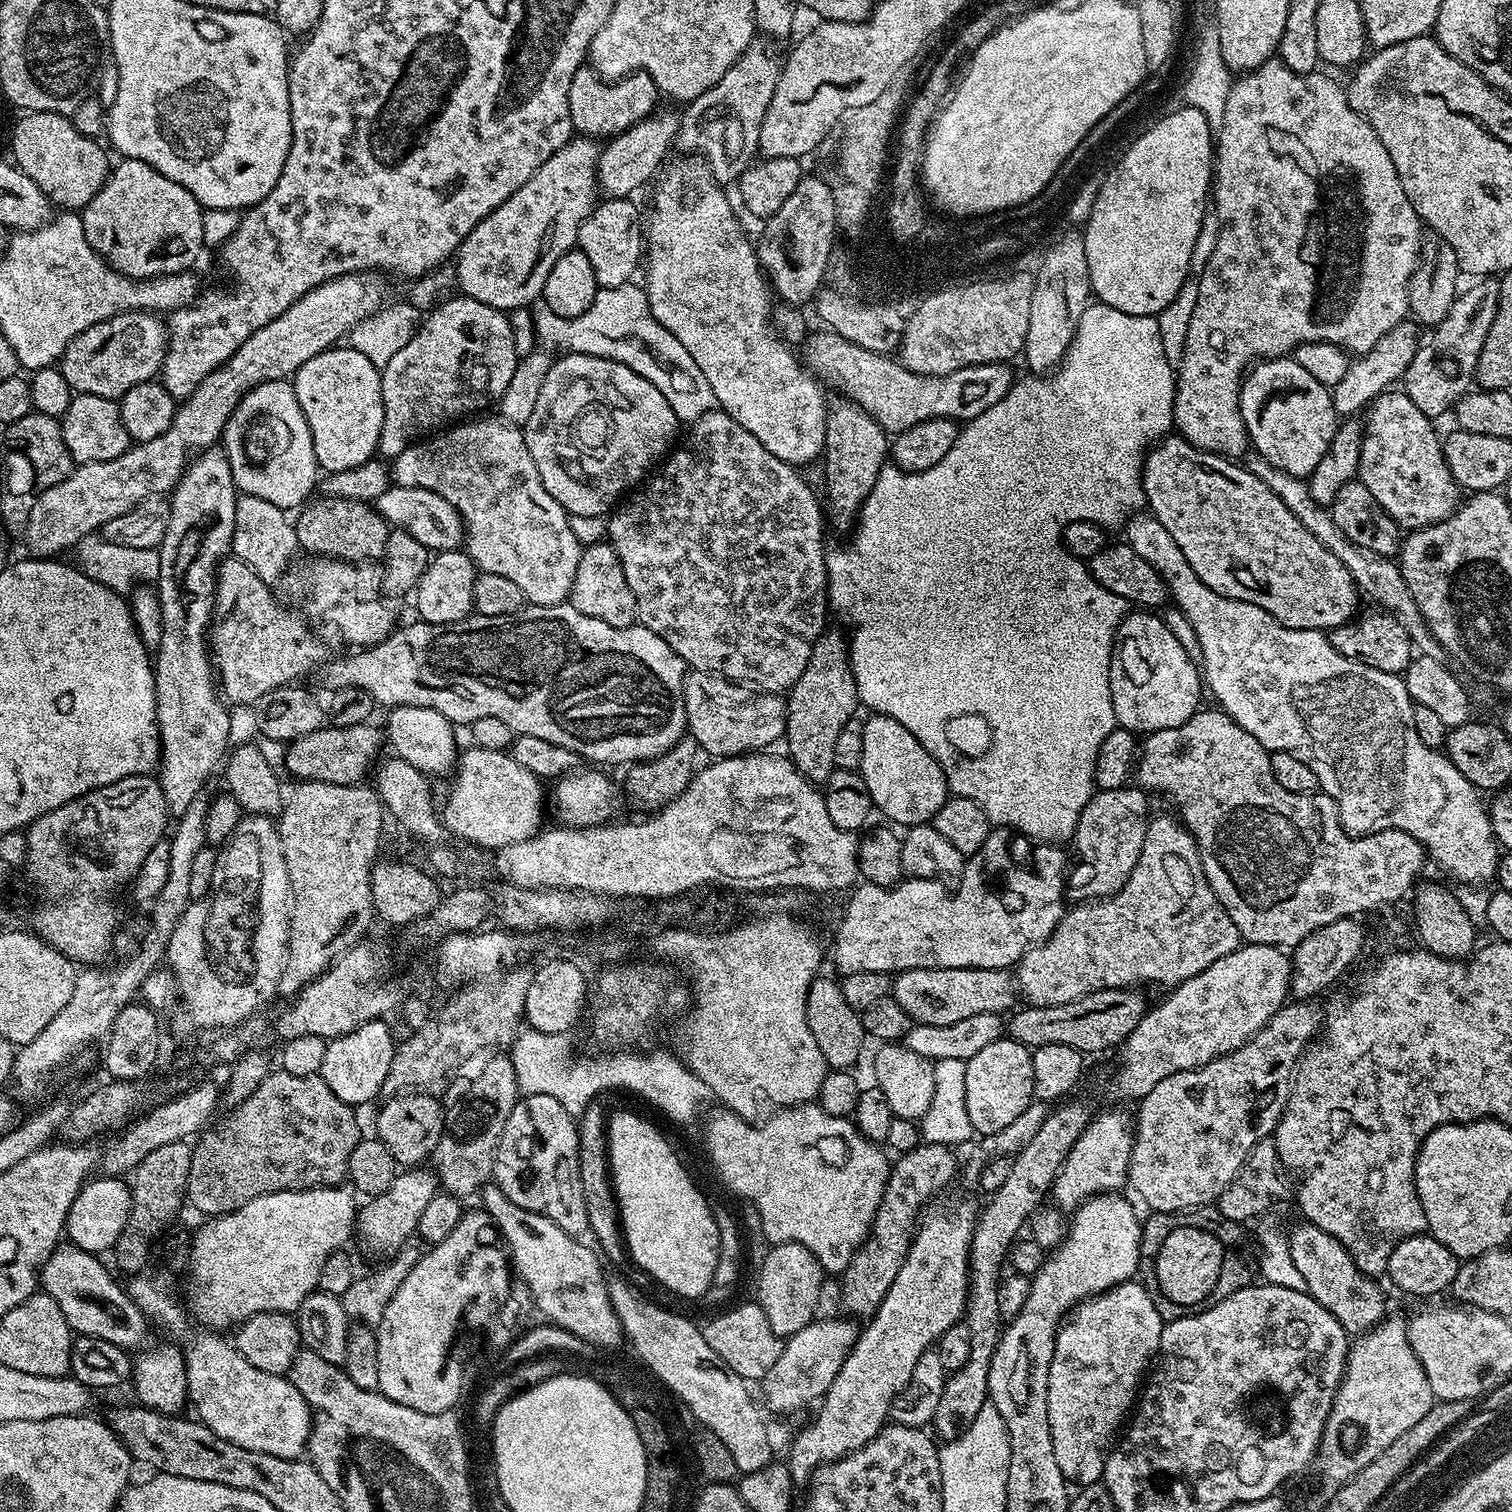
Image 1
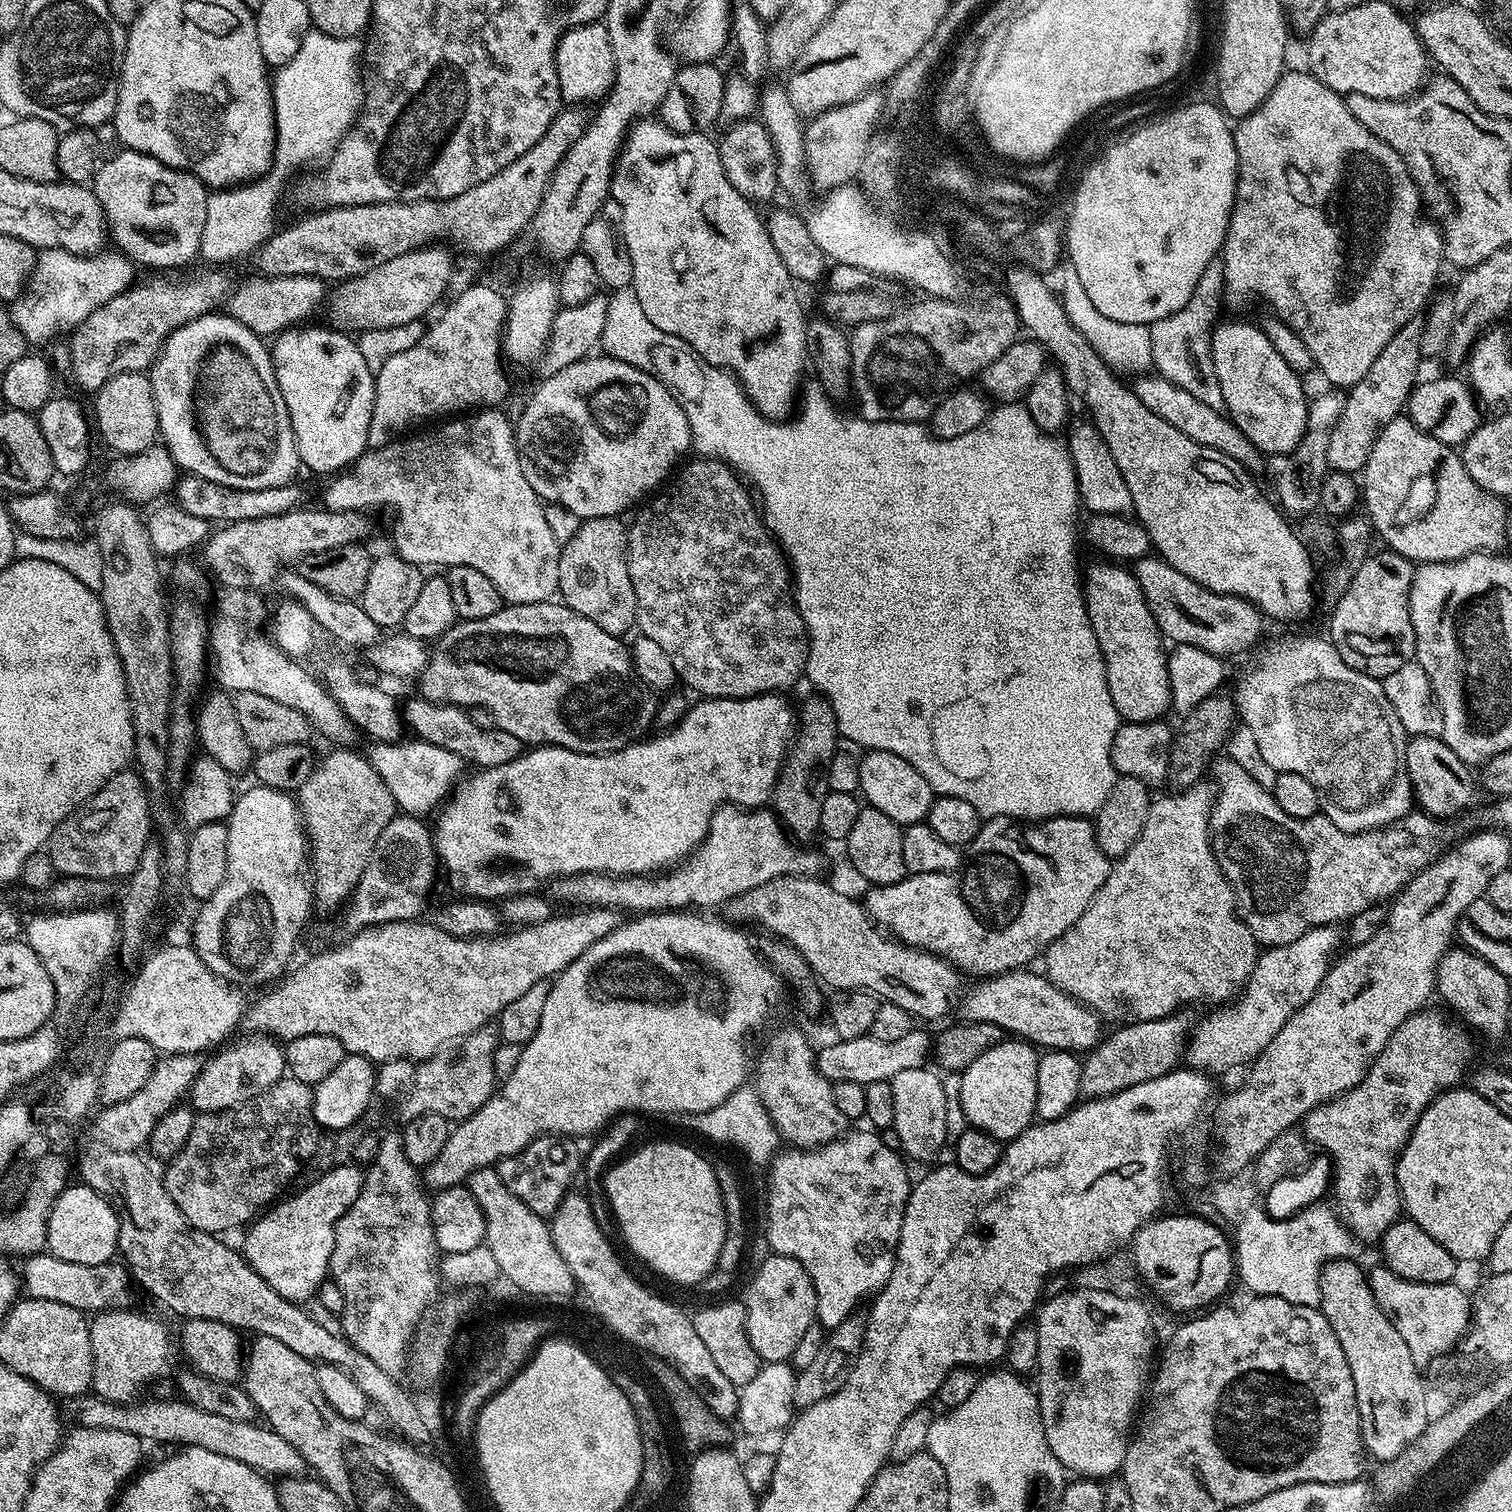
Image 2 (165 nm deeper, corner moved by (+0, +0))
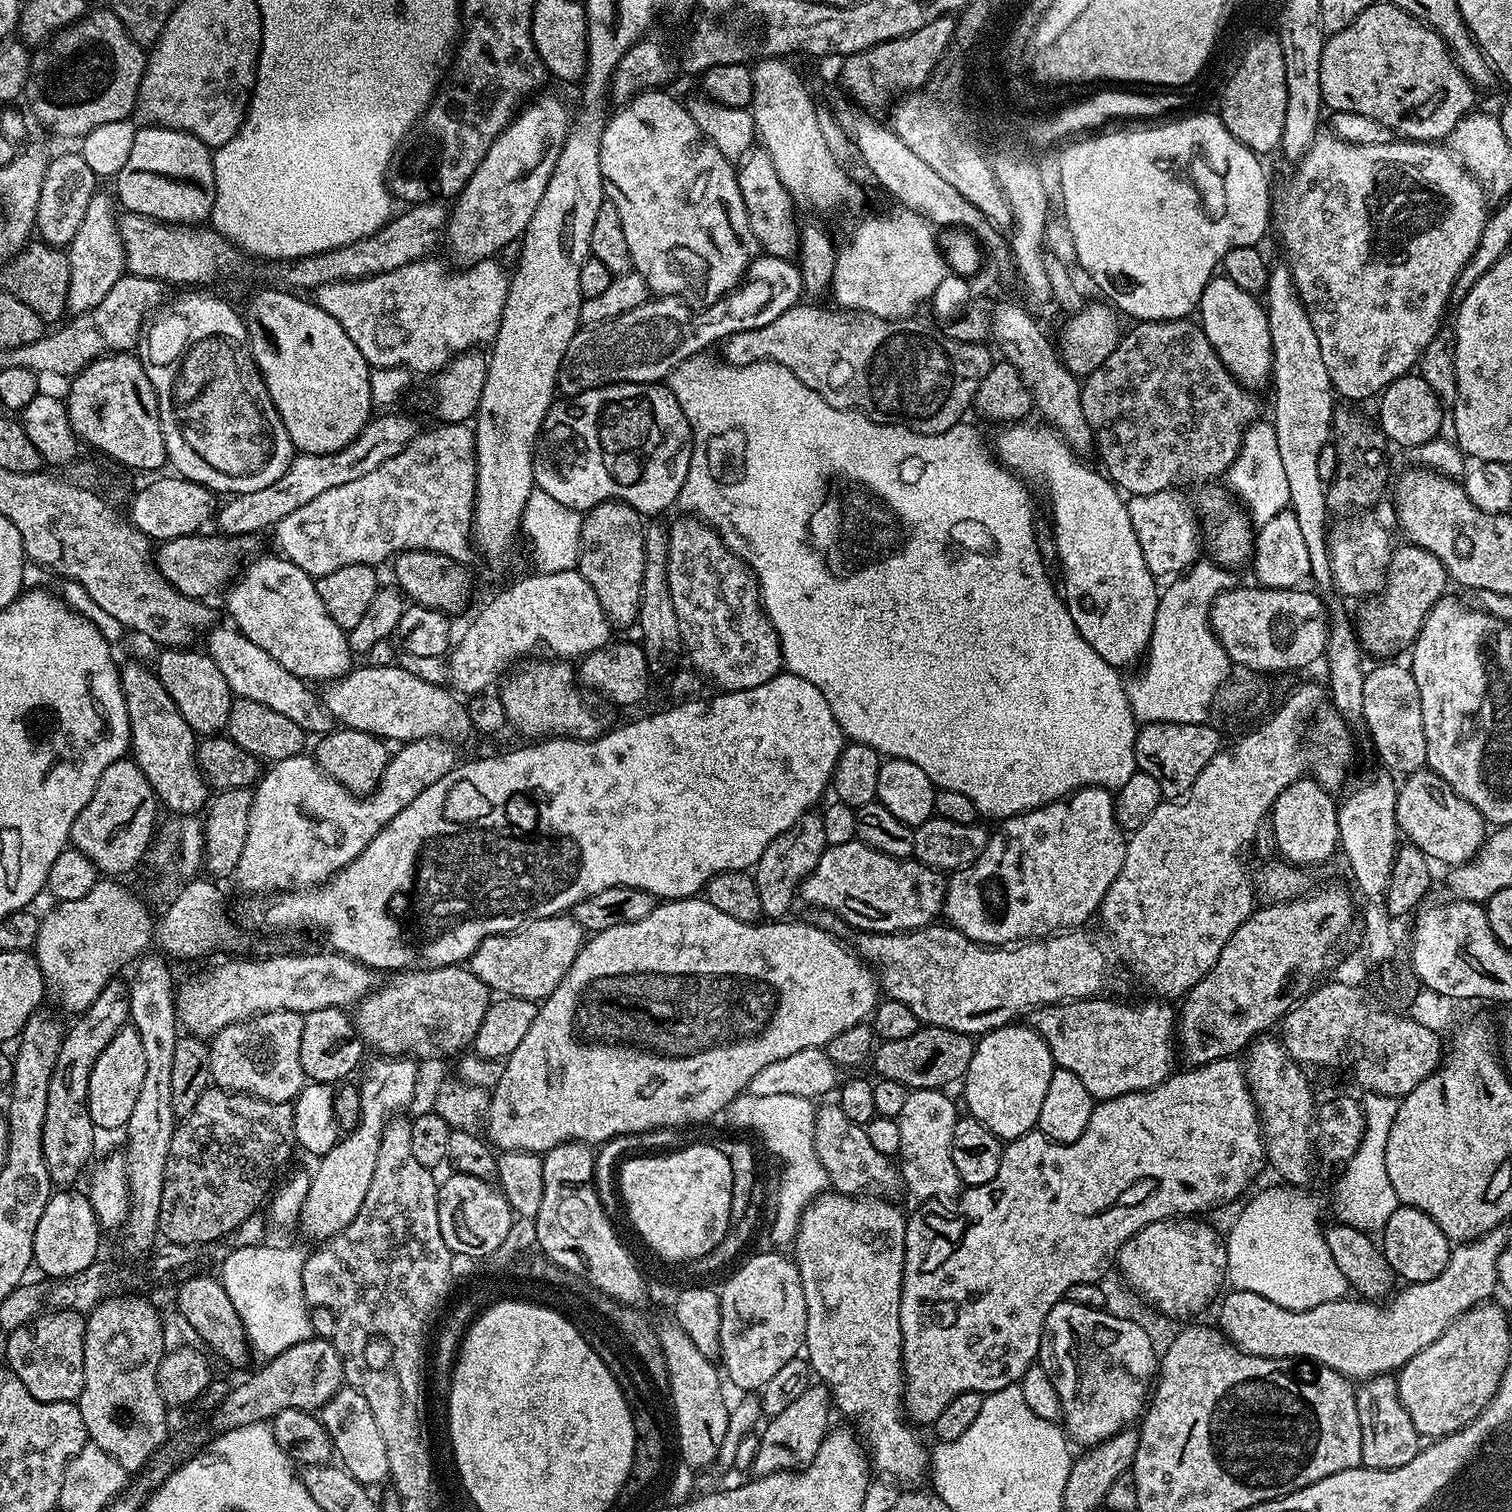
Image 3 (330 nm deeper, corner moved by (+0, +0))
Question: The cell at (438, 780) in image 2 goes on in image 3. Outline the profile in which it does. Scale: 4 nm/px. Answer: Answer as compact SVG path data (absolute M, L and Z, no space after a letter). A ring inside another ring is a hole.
M216 626L207 633L208 645L206 651L208 657L222 670L226 682L230 686L233 697L250 698L250 702L262 702L262 706L270 706L270 710L278 710L290 722L298 722L305 733L323 734L331 732L334 728L334 721L327 708L324 707L321 697L311 692L309 685L290 674L282 662L274 662L262 646L254 646L250 638L246 638L235 626L220 628Z

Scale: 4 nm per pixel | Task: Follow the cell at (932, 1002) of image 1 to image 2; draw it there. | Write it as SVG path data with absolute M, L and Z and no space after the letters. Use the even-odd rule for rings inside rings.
M1013 970L1011 972L1001 972L994 976L981 979L980 984L976 984L972 989L963 993L958 1004L958 1012L964 1020L974 1022L994 1022L999 1028L1003 1028L1005 1033L1019 1038L1033 1046L1039 1046L1044 1050L1055 1050L1058 1052L1074 1052L1077 1054L1087 1054L1100 1043L1102 1031L1100 1023L1102 1017L1093 1008L1088 1008L1073 996L1067 996L1058 986L1054 986L1047 975L1032 970Z

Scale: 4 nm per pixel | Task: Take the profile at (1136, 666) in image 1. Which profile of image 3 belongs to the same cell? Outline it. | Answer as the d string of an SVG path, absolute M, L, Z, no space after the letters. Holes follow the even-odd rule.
M1012 422L996 436L994 455L1009 472L1028 480L1041 480L1048 496L1052 499L1050 525L1057 544L1058 572L1064 575L1062 599L1068 607L1070 618L1090 642L1090 646L1107 664L1123 666L1139 661L1145 655L1148 640L1152 637L1154 614L1160 601L1157 577L1147 569L1127 513L1126 500L1107 475L1095 472L1083 464L1081 457L1069 448L1055 428L1043 423Z

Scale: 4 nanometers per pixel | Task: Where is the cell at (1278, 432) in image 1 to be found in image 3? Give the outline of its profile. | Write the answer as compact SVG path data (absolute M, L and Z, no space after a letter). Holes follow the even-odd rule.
M1216 274L1206 286L1206 290L1202 290L1198 305L1198 323L1210 346L1214 346L1218 358L1231 376L1249 390L1267 389L1272 375L1268 314L1265 305L1259 304L1256 299L1253 293L1242 290L1242 286L1234 286L1228 276Z

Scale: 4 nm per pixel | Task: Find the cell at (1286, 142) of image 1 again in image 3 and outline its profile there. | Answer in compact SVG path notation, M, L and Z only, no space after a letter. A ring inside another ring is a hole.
M1331 134L1317 135L1316 140L1310 146L1310 150L1298 162L1296 173L1288 180L1288 185L1285 186L1281 192L1273 199L1271 219L1274 221L1274 232L1280 235L1280 244L1284 247L1283 259L1286 261L1288 269L1292 271L1292 277L1296 283L1296 288L1300 291L1300 301L1303 302L1305 310L1308 311L1310 322L1314 326L1314 334L1318 334L1318 346L1322 346L1322 362L1326 362L1326 374L1330 374L1330 382L1337 397L1343 398L1348 402L1364 402L1360 400L1368 400L1379 397L1384 388L1390 382L1394 382L1400 376L1409 375L1419 365L1420 356L1426 350L1426 346L1437 339L1440 328L1440 319L1444 316L1444 307L1450 304L1452 300L1452 287L1458 278L1458 274L1462 274L1462 266L1466 266L1466 262L1470 262L1470 258L1474 254L1474 250L1478 250L1478 242L1482 238L1482 226L1488 221L1490 215L1490 204L1486 199L1484 187L1479 184L1476 179L1464 168L1460 163L1460 157L1455 152L1449 150L1447 147L1441 146L1436 142L1389 142L1383 146L1374 148L1364 148L1361 144L1351 144L1345 140L1340 140Z

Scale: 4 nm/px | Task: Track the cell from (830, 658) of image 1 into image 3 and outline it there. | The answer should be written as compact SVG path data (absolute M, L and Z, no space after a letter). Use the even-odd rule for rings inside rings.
M816 812L803 815L788 831L783 831L767 844L766 850L752 869L761 910L767 919L780 920L785 917L783 915L789 910L792 898L795 899L799 883L815 868L826 847L821 815Z

